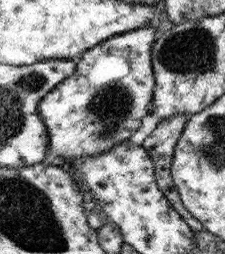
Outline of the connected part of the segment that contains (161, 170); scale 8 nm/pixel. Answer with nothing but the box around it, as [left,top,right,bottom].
[141,115,203,233]

